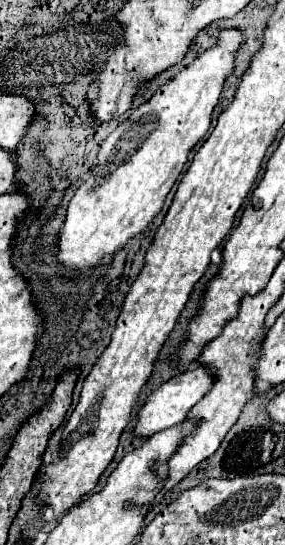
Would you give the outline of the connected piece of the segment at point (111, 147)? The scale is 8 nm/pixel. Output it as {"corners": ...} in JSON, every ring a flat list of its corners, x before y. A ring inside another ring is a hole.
{"corners":[[221,31,219,43,181,69,169,83,131,115,103,141,89,179,85,179,69,201,67,217,59,233,59,265,83,273,105,265,105,257,121,251,129,239,139,235,161,211,167,193,183,171,189,151,209,131,213,107,219,103,225,77,233,71,241,31]]}

